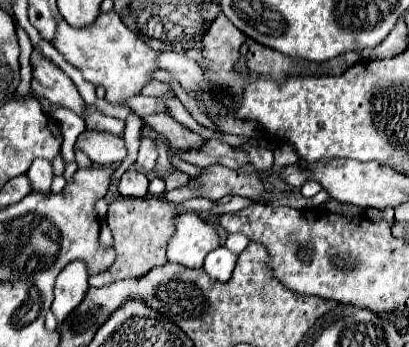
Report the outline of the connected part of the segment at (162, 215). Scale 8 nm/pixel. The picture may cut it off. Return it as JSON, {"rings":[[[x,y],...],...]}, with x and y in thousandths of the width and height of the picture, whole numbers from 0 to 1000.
{"rings":[[[306,571],[267,588],[262,611],[262,651],[281,692],[281,755],[252,784],[218,801],[218,824],[242,824],[252,807],[311,807],[311,801],[345,801],[364,778],[408,761],[403,709],[428,663],[423,628],[433,622],[428,588],[403,576],[350,576],[350,571]]]}

